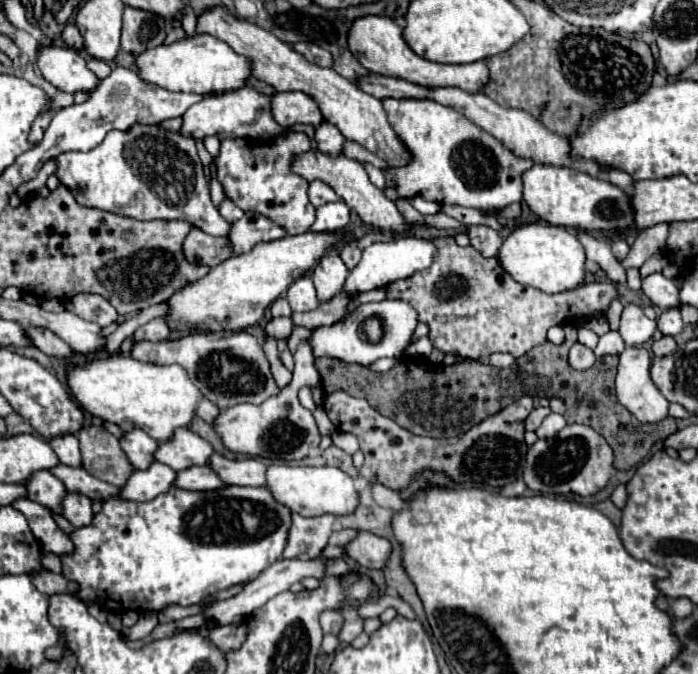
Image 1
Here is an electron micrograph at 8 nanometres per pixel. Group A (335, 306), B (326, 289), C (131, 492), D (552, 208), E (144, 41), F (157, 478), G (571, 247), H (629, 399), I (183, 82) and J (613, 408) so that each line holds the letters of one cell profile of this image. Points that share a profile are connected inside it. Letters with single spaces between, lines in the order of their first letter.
A
B
C F
D
E
G
H
I
J

